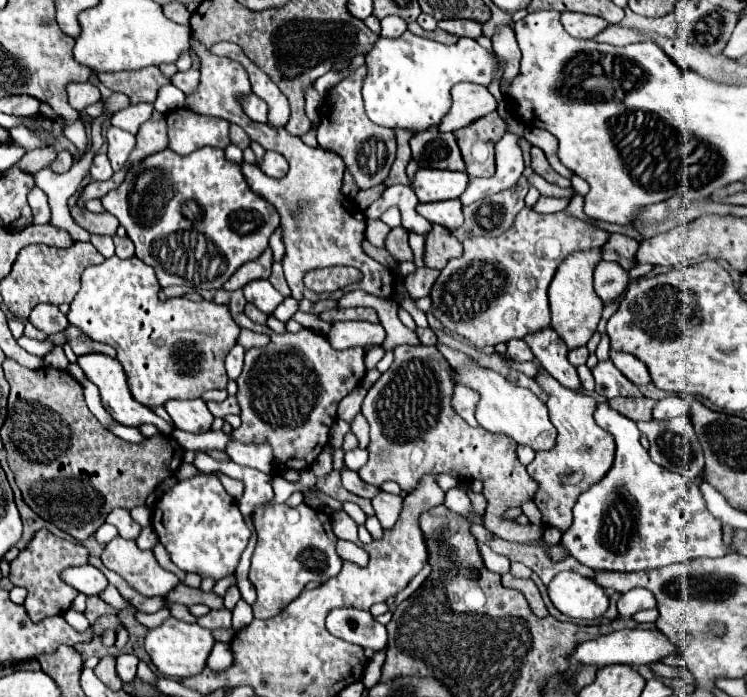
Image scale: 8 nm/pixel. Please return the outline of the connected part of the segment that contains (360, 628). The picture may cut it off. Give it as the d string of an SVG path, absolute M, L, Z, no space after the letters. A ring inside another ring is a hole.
M335 608L325 618L327 630L351 644L359 644L363 648L381 650L387 644L387 630L375 618L371 612L355 610L355 608Z

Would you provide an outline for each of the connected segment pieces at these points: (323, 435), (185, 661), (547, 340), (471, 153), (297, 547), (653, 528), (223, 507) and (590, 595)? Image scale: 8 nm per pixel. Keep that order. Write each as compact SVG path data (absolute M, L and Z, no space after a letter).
M197 290L203 300L225 304L241 328L263 332L271 338L265 348L249 348L245 352L245 366L237 378L237 400L241 406L241 426L233 430L233 438L245 444L269 442L279 470L305 470L321 454L329 442L327 434L337 416L337 404L359 386L365 376L365 350L349 348L335 350L323 334L310 329L277 334L266 325L259 325L246 316L247 303L243 290Z
M167 618L161 626L147 630L145 634L145 652L149 654L155 670L167 678L191 678L203 672L211 646L215 644L211 630L201 628L199 624L181 622L177 618Z
M551 328L539 330L535 334L527 334L523 338L527 346L533 350L535 360L565 388L579 392L581 382L577 370L567 360L567 344L559 338L559 334Z
M491 112L469 124L465 130L455 132L471 178L495 174L495 144L503 134L505 122L497 112Z
M265 504L257 506L253 510L253 524L257 530L257 546L251 558L251 576L249 580L253 582L257 590L257 602L253 604L255 618L271 618L279 614L291 600L295 600L303 588L309 582L327 582L329 578L337 576L341 572L341 558L335 552L335 534L331 532L331 522L329 516L325 518L323 512L309 508L305 504L299 504L297 508L291 508L287 504Z
M607 402L595 410L595 422L613 434L617 444L615 464L607 476L583 492L573 506L573 526L561 542L581 564L605 572L639 572L673 562L725 556L721 522L711 516L699 486L651 462L639 444L639 428L629 418L611 410Z
M197 474L179 480L165 490L153 508L151 528L157 532L159 542L179 570L195 572L201 578L213 578L215 582L235 572L251 538L251 530L247 528L237 502L213 474Z
M559 572L547 586L553 606L577 620L593 620L605 614L609 598L593 580L575 572Z

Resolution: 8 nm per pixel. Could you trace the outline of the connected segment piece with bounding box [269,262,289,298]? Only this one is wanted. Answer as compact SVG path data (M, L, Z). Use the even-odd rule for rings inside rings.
M275 262L273 264L273 272L271 272L271 284L287 298L289 296L289 286L287 286L287 282L285 282L285 276L283 276L283 272L281 272L281 262Z

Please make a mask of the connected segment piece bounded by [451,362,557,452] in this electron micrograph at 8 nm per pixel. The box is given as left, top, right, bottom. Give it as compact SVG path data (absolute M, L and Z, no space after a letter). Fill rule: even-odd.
M477 362L465 364L461 368L453 368L451 378L455 384L463 384L479 394L479 402L475 408L475 418L479 426L483 426L489 432L503 432L509 438L513 438L517 444L529 446L535 452L539 450L551 450L555 446L557 430L549 418L547 406L527 388L519 388L505 380L495 370L483 368Z

